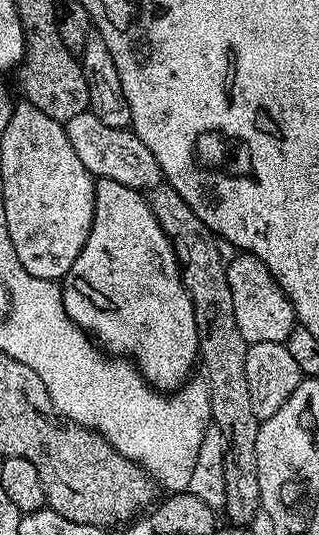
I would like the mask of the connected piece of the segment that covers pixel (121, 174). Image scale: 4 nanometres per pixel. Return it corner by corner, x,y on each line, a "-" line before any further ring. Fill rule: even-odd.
91,111
75,115
75,119
64,122
64,126
71,147
75,147
75,155
79,155
83,167
87,167
93,178
115,179
115,183
123,183
123,187
138,191
148,191
162,184
161,168
155,155
147,151
143,139
139,139
132,128
107,127
107,123

